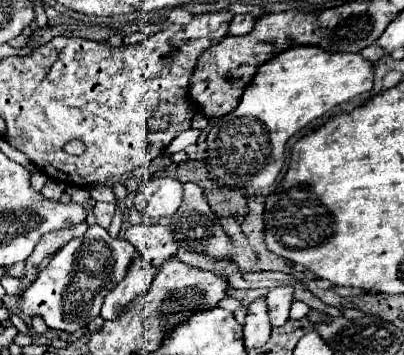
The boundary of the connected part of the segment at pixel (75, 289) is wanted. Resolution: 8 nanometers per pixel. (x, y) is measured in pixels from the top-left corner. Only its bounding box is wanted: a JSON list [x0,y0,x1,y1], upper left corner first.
[18,224,136,334]

